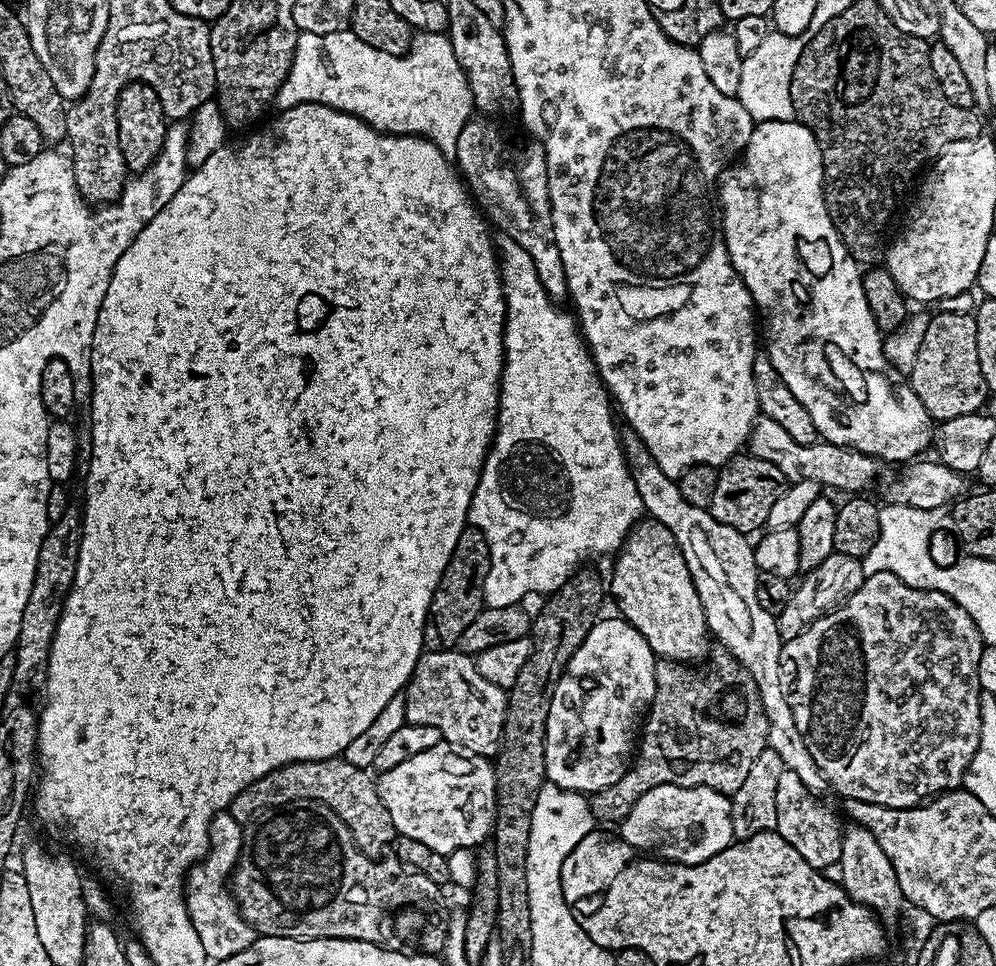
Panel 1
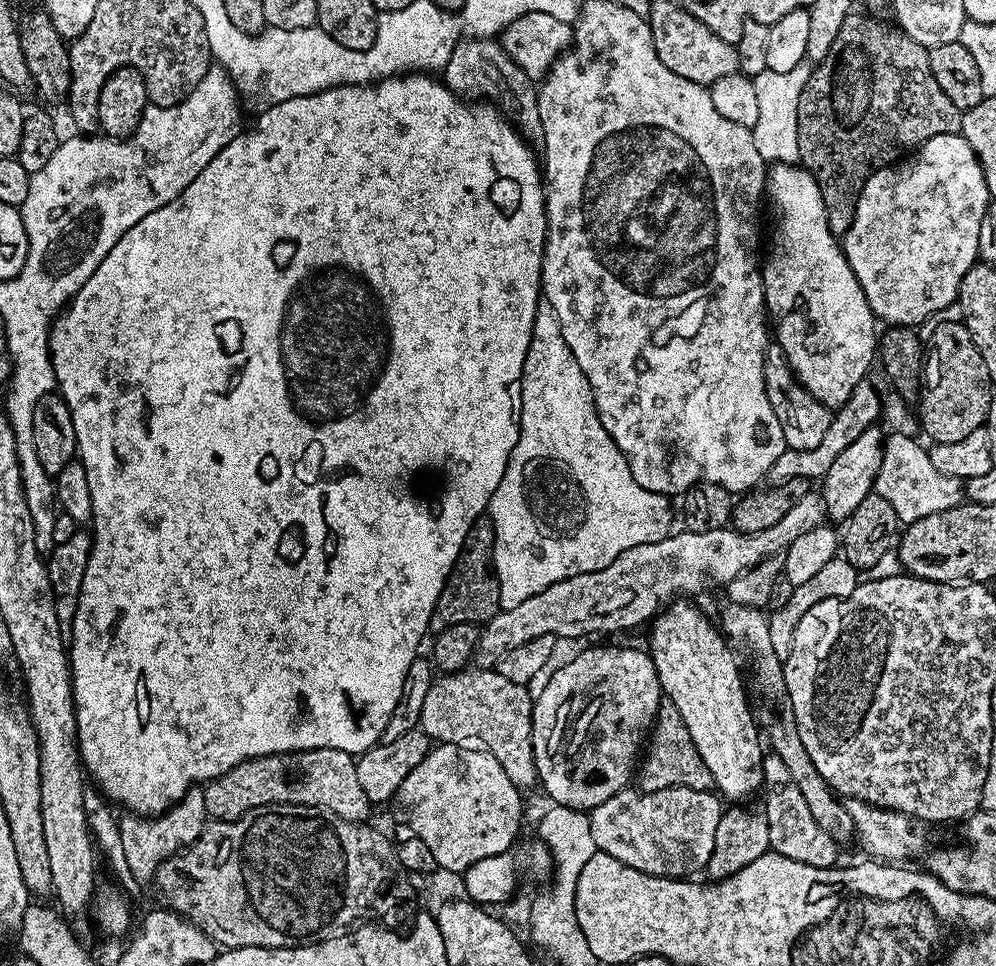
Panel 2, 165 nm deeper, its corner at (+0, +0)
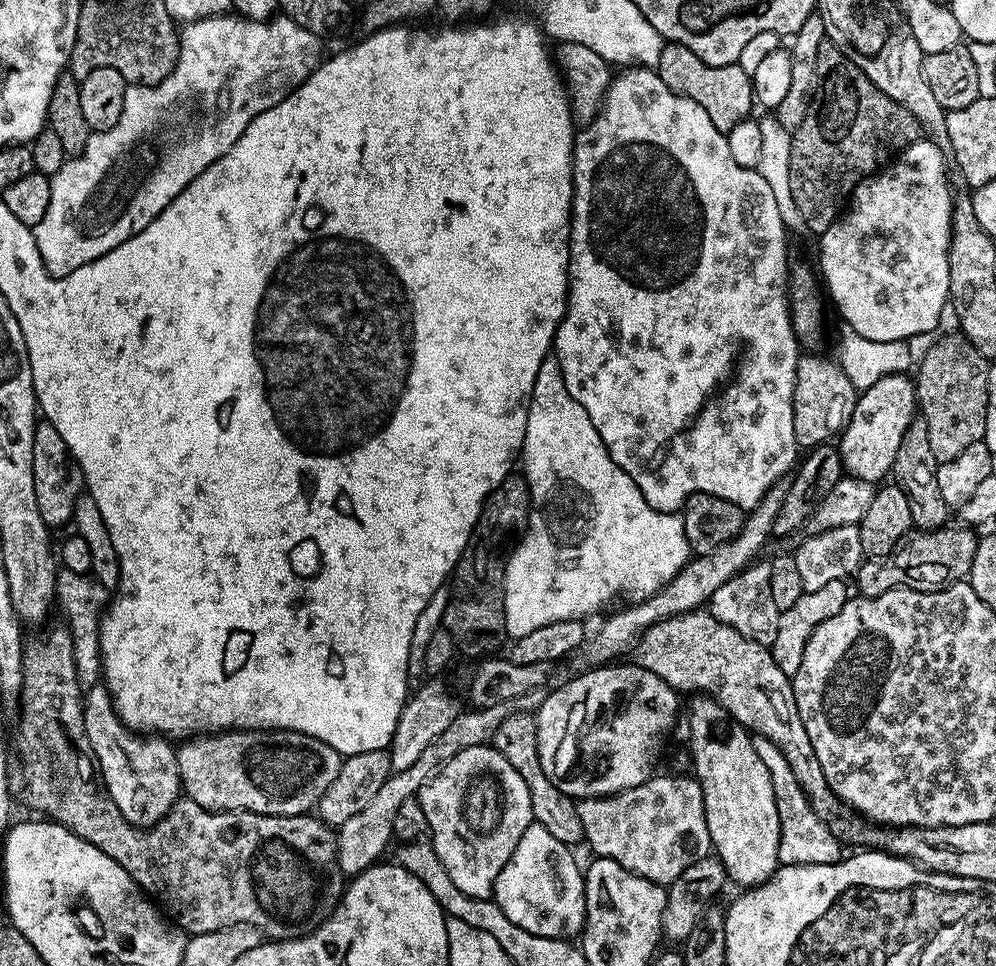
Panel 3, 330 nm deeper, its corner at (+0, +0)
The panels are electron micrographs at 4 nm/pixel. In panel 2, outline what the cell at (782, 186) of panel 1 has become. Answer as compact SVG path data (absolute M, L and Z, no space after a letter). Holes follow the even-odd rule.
M773 163L766 172L766 200L767 203L768 200L772 203L772 216L776 219L776 225L772 228L772 249L769 252L767 249L766 259L762 264L764 303L771 323L774 325L775 343L780 344L782 350L788 355L790 366L794 370L796 377L800 379L801 386L806 390L810 390L810 394L814 394L814 398L818 398L818 402L822 402L827 408L833 410L841 408L854 395L857 389L865 383L865 381L863 382L864 375L867 374L868 367L871 366L872 362L874 364L874 357L878 352L878 321L872 315L870 306L866 302L866 294L862 294L862 286L858 286L858 278L854 278L854 270L850 270L850 262L846 262L841 241L832 233L830 226L826 222L826 210L822 202L822 194L818 190L818 182L808 173L808 169L799 163Z

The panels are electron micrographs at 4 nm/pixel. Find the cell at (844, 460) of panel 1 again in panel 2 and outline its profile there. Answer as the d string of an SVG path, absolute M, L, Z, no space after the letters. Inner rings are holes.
M892 432L885 439L882 466L874 485L875 492L890 502L897 521L904 526L914 523L918 518L926 518L926 514L938 514L942 510L956 508L966 496L965 485L958 478L937 470L934 462L930 462L928 448L919 442L919 439L907 437L906 434Z

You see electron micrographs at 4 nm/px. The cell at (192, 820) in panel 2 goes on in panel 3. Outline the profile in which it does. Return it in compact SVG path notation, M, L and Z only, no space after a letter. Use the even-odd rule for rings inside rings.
M96 683L83 697L84 704L84 731L83 739L88 739L92 747L91 755L94 757L95 767L98 769L99 779L108 796L122 810L122 818L126 818L128 824L136 828L151 828L157 824L167 812L174 807L176 801L181 799L182 785L180 783L180 771L178 770L178 758L176 748L167 739L149 738L147 735L134 732L121 722L112 706L112 693L103 683Z

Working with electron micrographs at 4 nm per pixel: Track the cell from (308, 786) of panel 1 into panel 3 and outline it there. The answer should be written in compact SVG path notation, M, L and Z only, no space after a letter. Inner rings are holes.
M225 730L188 738L181 744L184 745L176 748L176 757L183 795L213 812L239 810L267 816L303 816L311 813L319 805L322 794L330 790L330 782L338 778L342 763L340 753L326 746L326 742L301 732Z

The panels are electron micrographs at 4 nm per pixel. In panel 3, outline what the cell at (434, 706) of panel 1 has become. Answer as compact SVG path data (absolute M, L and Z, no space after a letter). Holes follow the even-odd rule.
M513 711L501 722L500 729L493 734L490 744L491 747L500 751L502 758L506 758L506 762L510 762L510 766L514 766L514 770L518 770L518 774L522 774L522 782L526 782L526 786L530 790L533 821L539 827L550 830L550 834L554 834L554 838L558 842L569 846L581 843L585 837L582 821L578 818L577 801L562 790L558 790L558 786L554 786L554 782L550 782L550 778L546 778L546 770L542 770L542 762L538 758L535 715L529 714L527 711Z

